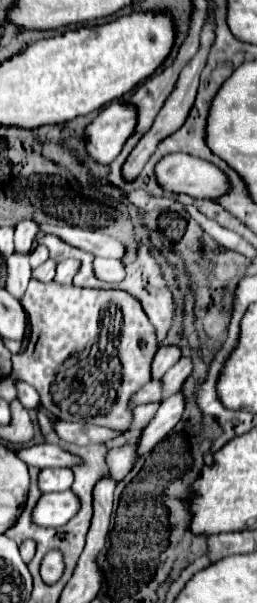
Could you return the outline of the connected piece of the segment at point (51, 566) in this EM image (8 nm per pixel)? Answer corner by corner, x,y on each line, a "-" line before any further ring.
50,550
44,556
44,568
42,568
42,580
46,584
54,584
62,578
64,574
64,558
60,550

